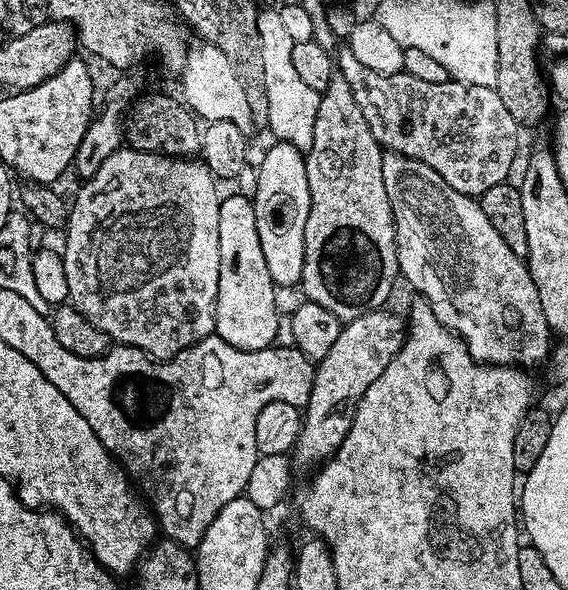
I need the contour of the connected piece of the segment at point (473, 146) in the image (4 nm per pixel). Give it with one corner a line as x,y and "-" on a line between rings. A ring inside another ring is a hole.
342,46
336,52
336,68
340,75
352,86
352,94
364,110
364,119
372,126
372,134
383,149
399,152
405,156
424,162
424,166
432,166
452,190
460,190
460,194
480,198
484,190
491,186
507,183
510,167
518,156
518,132
520,125
512,118
508,106
500,99
495,88
462,84
458,80
448,79
446,82
424,82
422,78
401,71
396,74
376,74
376,70
368,70
356,59
356,54
348,46

